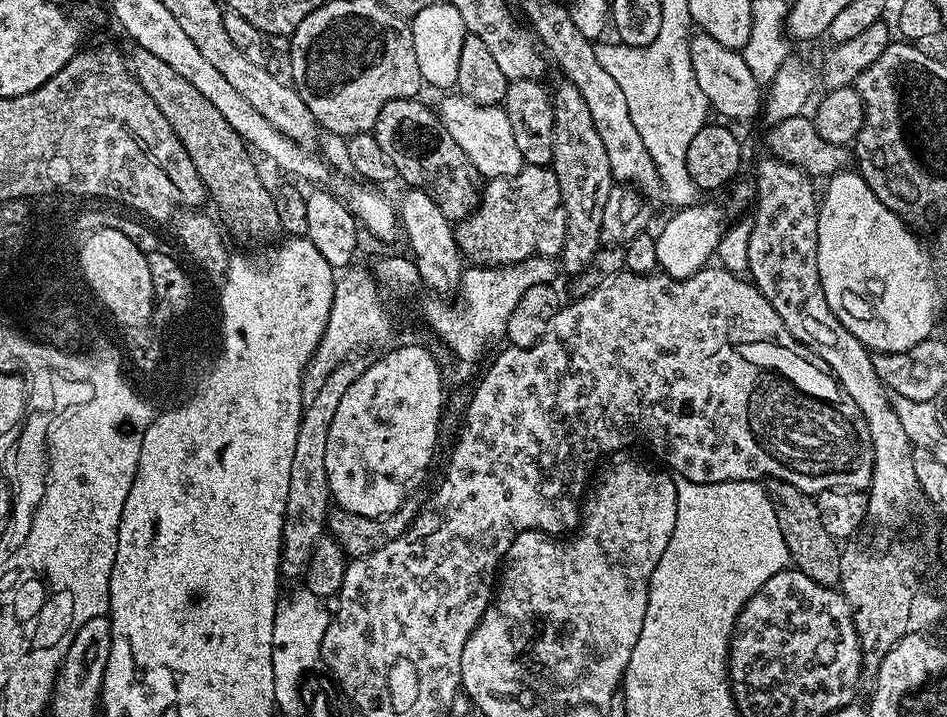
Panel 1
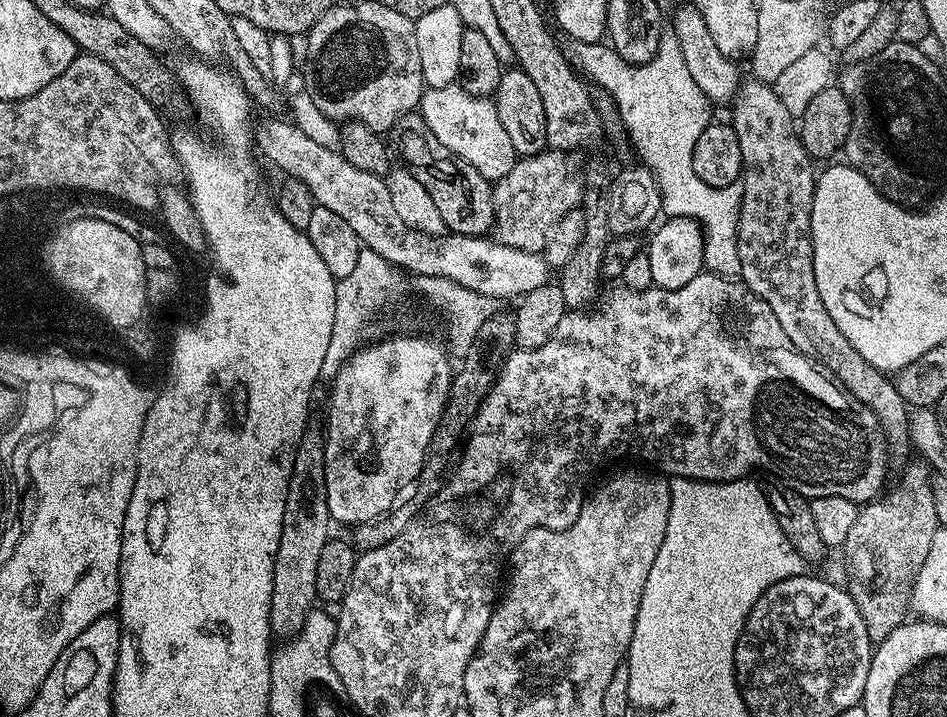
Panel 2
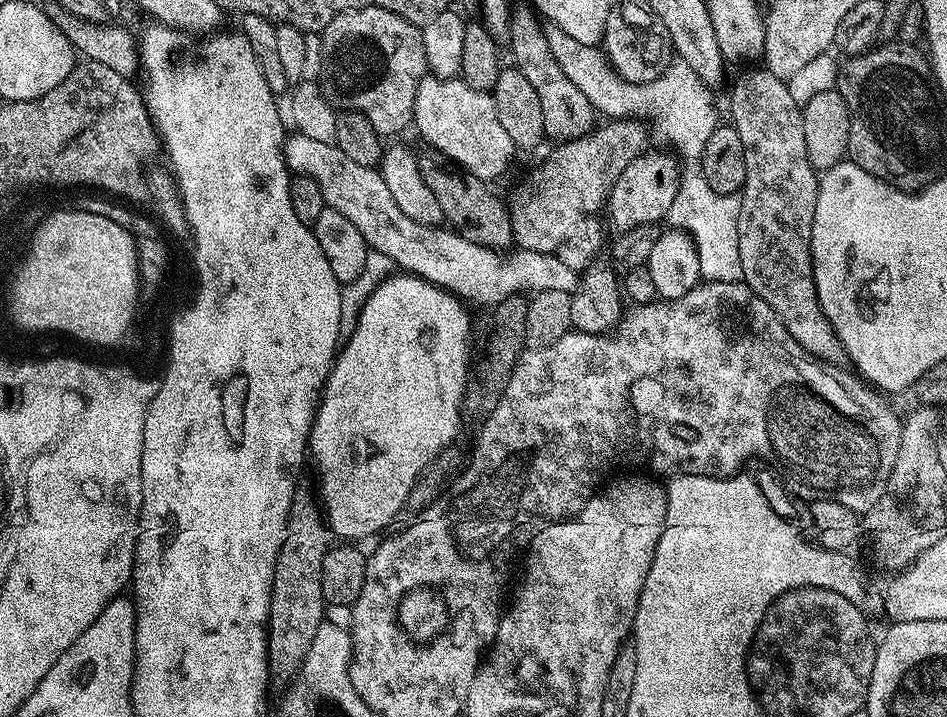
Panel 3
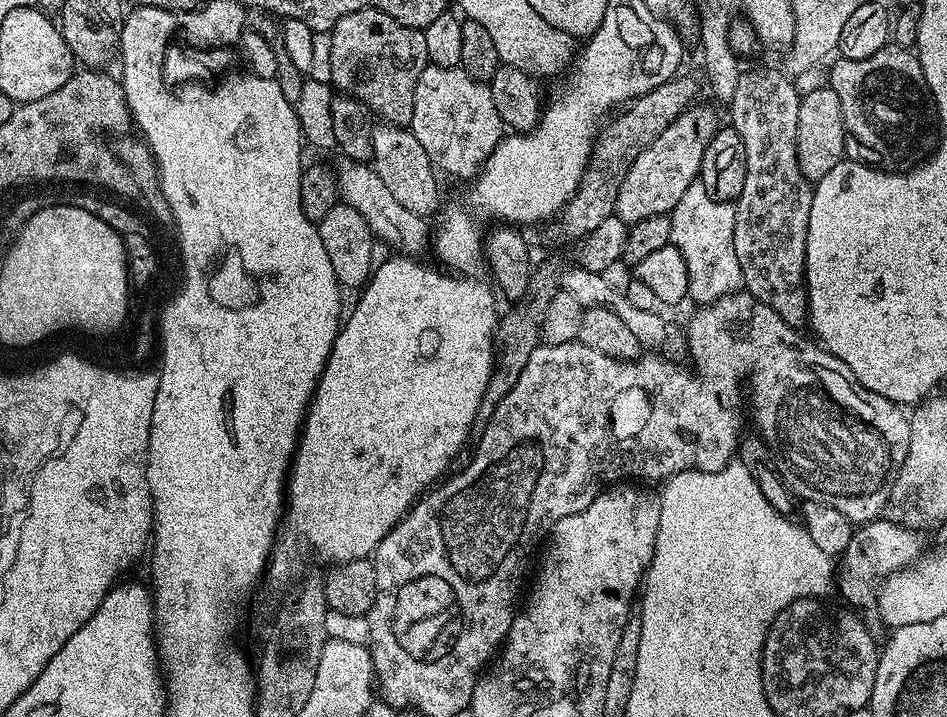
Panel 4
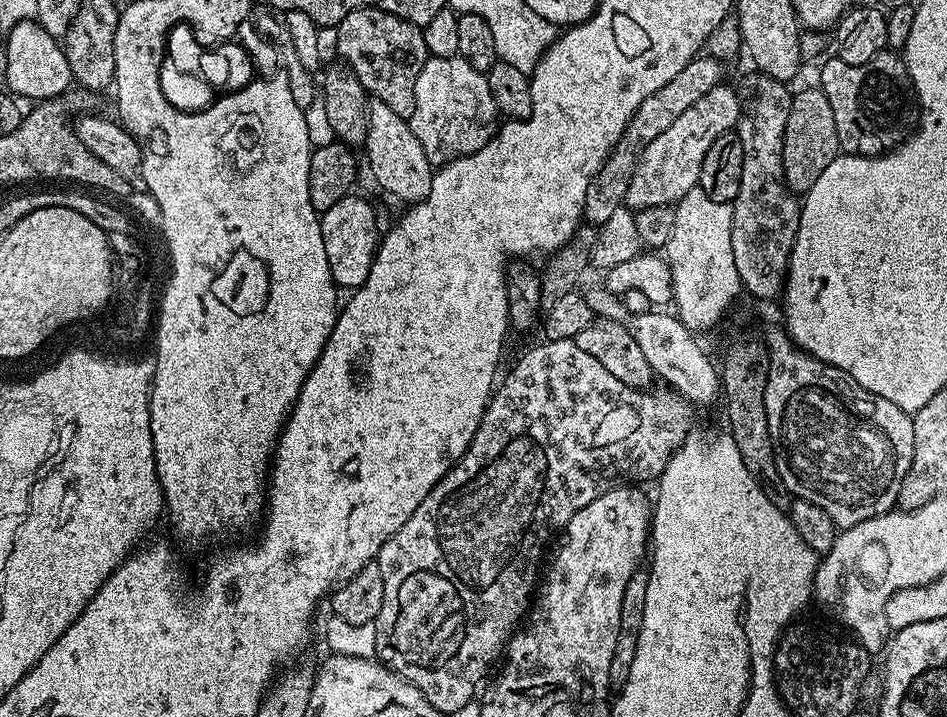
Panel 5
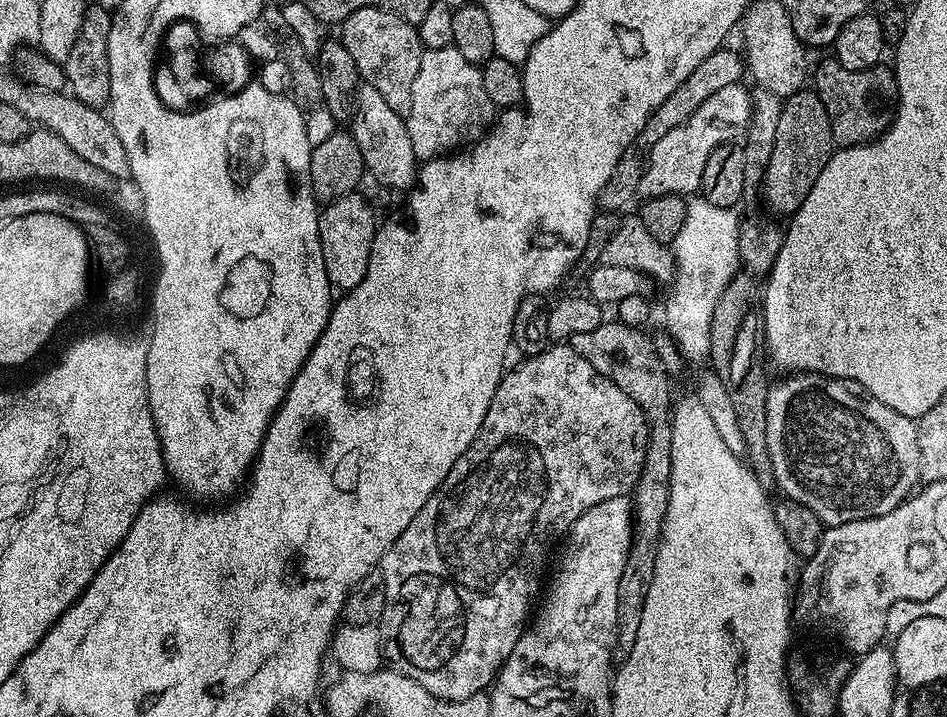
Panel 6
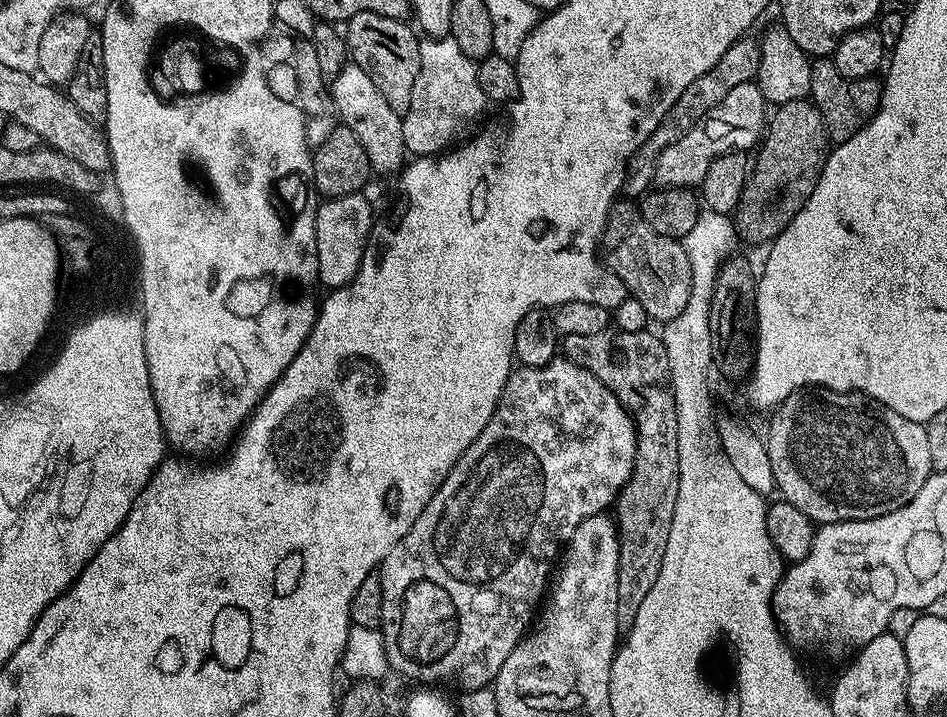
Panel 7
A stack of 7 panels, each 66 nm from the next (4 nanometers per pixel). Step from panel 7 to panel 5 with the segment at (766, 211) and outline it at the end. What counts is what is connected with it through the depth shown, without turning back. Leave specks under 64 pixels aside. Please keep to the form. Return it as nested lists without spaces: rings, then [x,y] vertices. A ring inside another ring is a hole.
[[[818,86],[804,88],[793,95],[790,102],[790,118],[786,118],[786,134],[782,142],[782,162],[784,163],[784,183],[797,194],[803,194],[818,182],[818,174],[834,162],[836,156],[841,155],[840,143],[838,142],[838,126],[834,122],[834,110],[830,110],[830,102],[826,94]]]

